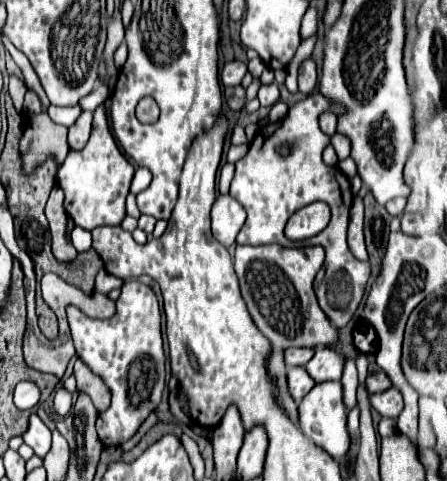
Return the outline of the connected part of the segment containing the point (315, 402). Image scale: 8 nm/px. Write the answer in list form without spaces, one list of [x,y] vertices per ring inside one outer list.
[[[324,381],[314,385],[314,389],[300,403],[300,429],[302,433],[314,441],[318,447],[328,451],[332,459],[340,461],[350,447],[350,437],[346,429],[346,407],[342,401],[342,383],[340,381]]]

